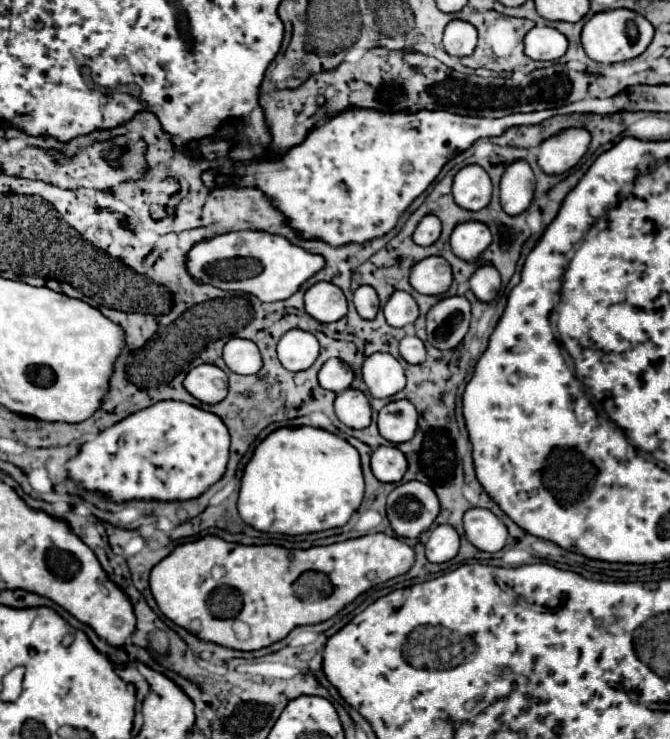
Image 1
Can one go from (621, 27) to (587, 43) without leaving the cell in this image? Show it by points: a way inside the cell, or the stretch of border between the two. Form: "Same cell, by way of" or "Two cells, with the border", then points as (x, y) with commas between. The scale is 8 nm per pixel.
Same cell, by way of (604, 35)

